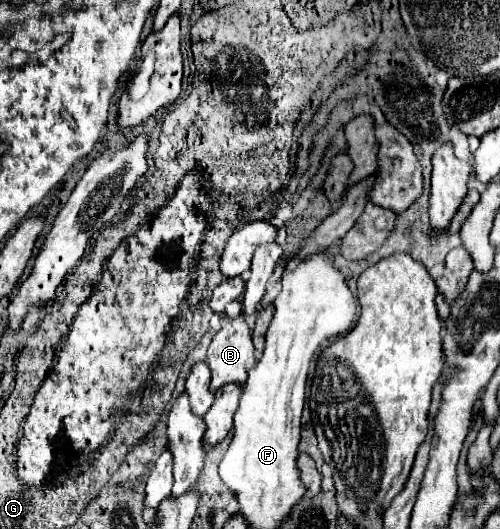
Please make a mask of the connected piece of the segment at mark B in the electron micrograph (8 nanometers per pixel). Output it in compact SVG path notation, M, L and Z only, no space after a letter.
M244 316L222 318L222 328L214 334L208 348L208 364L212 370L210 390L216 392L224 384L244 384L246 374L256 366L252 332Z

